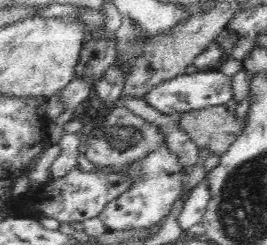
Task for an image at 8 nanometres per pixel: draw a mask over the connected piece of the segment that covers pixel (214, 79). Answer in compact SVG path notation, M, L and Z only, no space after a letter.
M220 70L198 71L192 74L184 73L156 85L150 93L146 93L142 98L152 107L158 109L160 113L166 115L183 114L190 110L228 103L230 98L233 97L232 79L232 76L225 75Z

